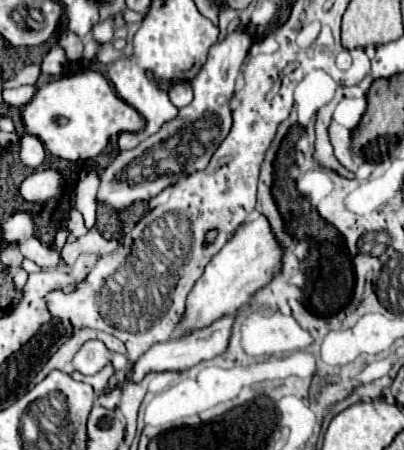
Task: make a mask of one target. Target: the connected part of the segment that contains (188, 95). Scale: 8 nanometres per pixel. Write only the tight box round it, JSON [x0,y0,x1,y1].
[169,83,193,107]

